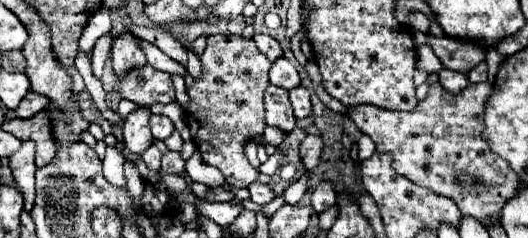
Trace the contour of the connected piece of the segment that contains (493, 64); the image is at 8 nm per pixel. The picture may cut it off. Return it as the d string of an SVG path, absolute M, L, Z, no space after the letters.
M491 47L491 49L488 49L485 61L488 66L487 72L489 81L495 81L495 77L499 71L499 67L504 61L503 59L504 57L502 57L500 54L497 54L496 47Z

